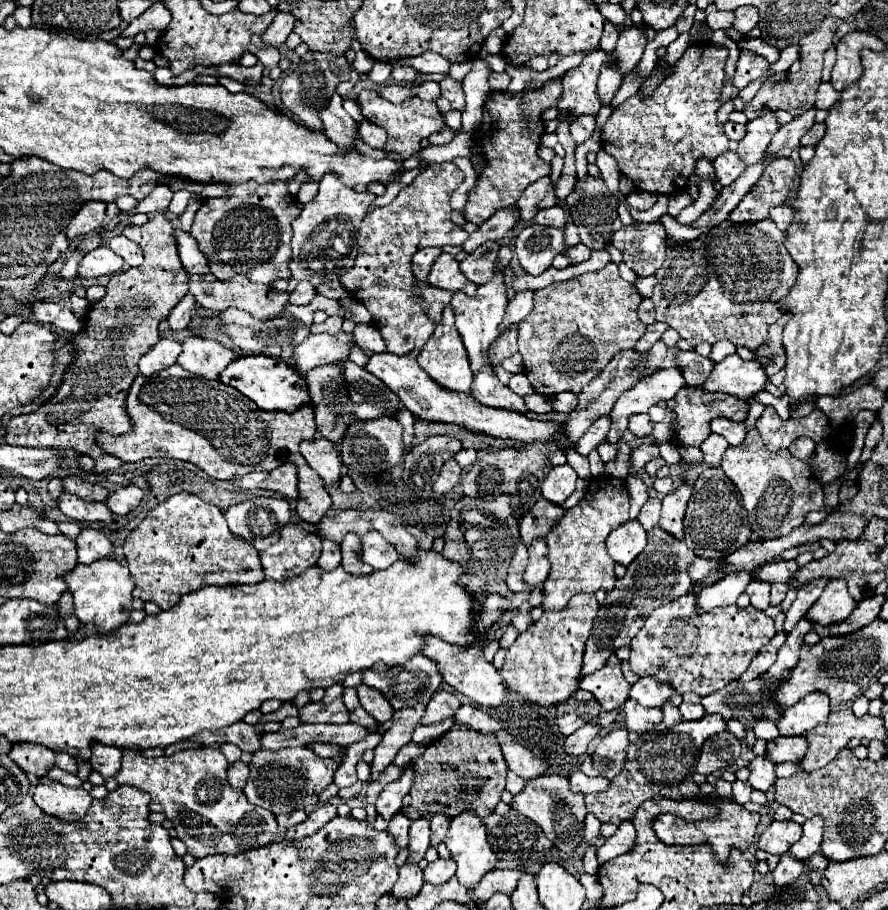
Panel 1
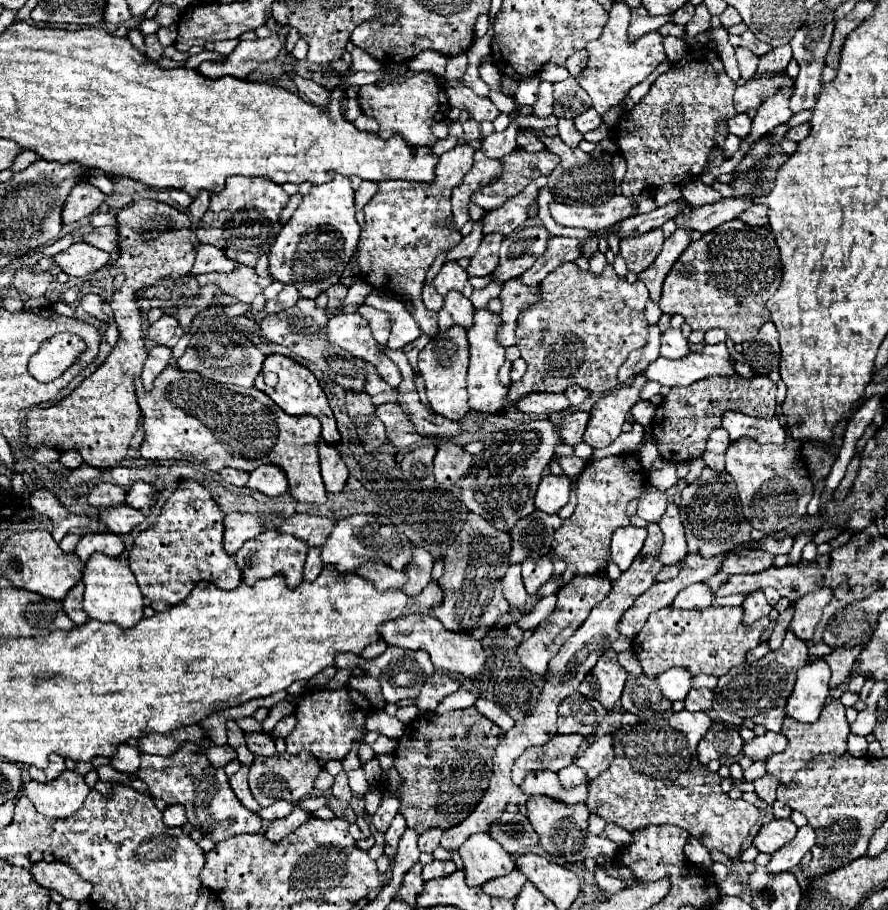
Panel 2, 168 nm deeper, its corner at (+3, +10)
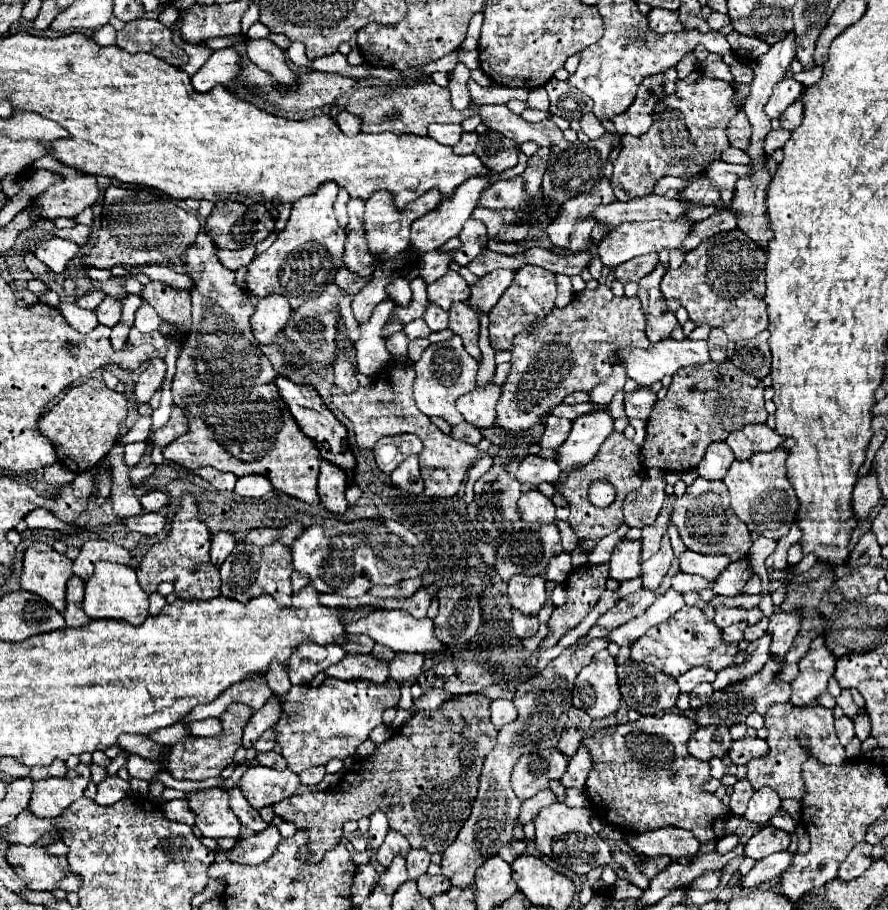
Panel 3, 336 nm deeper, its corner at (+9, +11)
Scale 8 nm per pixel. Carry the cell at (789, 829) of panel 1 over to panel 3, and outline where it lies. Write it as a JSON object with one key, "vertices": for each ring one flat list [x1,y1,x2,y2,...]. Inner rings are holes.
{"vertices":[[766,826,764,830,756,832,748,842,746,842,746,856,752,860,762,860,774,852,784,852,788,850,790,844,790,834,782,832,774,826]]}

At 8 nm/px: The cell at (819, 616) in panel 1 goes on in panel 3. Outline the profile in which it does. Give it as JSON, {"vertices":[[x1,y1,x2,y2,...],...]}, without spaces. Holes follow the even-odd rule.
{"vertices":[[776,612,770,618,766,632,772,636,770,658,784,660,786,652,792,646,794,636,798,634,798,612]]}

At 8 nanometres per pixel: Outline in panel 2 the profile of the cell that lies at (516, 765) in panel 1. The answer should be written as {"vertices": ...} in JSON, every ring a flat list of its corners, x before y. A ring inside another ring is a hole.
{"vertices":[[580,733,554,735,548,743,526,749,512,767,512,781,518,785,528,771,540,771,540,769,560,771,562,767,574,761,582,741,584,737]]}

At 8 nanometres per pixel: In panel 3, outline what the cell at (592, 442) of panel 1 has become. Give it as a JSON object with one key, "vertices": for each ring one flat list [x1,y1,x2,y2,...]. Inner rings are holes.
{"vertices":[[548,416,546,418,546,430,540,438,540,448,560,448,566,440,566,436,570,434,570,420,566,418,558,418,558,416]]}

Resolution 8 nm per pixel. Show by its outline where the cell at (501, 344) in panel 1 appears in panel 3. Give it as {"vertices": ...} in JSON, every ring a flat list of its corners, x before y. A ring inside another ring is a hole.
{"vertices":[[526,266,520,268,514,274,514,282,510,288,502,294,502,300,494,306,494,312,490,312,490,342,494,350,510,350,514,336,532,330,532,324,538,320,544,320,556,300,556,276,552,272,546,272,538,266]]}

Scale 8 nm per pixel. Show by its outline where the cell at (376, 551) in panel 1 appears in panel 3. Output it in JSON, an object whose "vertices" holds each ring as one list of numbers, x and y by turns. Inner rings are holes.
{"vertices":[[324,520,306,528,296,542,290,546,292,564,298,572,308,574,314,588,322,594,338,594,338,596,362,596,376,584,398,584,406,578,418,578,428,570,428,552,424,544,400,522,394,520,356,520,356,522,340,522,340,520]]}

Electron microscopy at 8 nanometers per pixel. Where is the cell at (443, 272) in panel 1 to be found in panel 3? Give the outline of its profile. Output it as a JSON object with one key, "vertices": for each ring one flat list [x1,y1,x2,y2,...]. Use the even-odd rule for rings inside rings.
{"vertices":[[448,270,442,278,438,278,434,284,428,286,430,302,438,304,444,310,450,310,452,302,464,302,466,296,470,296,470,286,454,270]]}

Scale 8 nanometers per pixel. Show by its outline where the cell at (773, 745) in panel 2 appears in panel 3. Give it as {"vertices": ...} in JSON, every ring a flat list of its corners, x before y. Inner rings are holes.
{"vertices":[[742,738,742,740,734,740,734,744,730,746,730,760,734,764,748,764,752,758,760,758,766,756,768,752,768,744,766,740,760,738]]}

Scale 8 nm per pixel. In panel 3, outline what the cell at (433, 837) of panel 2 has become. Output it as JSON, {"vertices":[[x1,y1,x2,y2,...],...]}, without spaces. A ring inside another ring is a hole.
{"vertices":[[410,850,408,858,406,858,406,868,408,868,408,878,410,880,418,880,422,874,426,874,430,864,430,854,428,852,418,852,418,850]]}

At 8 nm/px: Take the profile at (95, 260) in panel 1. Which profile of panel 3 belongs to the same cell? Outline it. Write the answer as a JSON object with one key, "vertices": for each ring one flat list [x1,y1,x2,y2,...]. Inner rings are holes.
{"vertices":[[46,238,38,242,34,248,34,256,42,260,52,272,62,274,66,270,66,264,80,252,80,246,64,240,64,238]]}

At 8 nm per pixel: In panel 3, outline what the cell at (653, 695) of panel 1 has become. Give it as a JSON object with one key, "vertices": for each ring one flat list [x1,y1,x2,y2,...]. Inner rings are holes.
{"vertices":[[698,666,698,668,692,668,690,672,678,676,678,686,682,692,692,692,694,686,702,684,702,682,714,682,716,678,716,672,706,668,706,666]]}

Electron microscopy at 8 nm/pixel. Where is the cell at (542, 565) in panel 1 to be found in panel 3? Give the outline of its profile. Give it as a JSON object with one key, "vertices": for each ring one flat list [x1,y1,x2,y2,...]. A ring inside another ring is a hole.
{"vertices":[[514,576,508,582,508,598,512,602,512,608,522,612,524,616,538,616,538,612,546,604,546,588,544,578,534,576]]}

